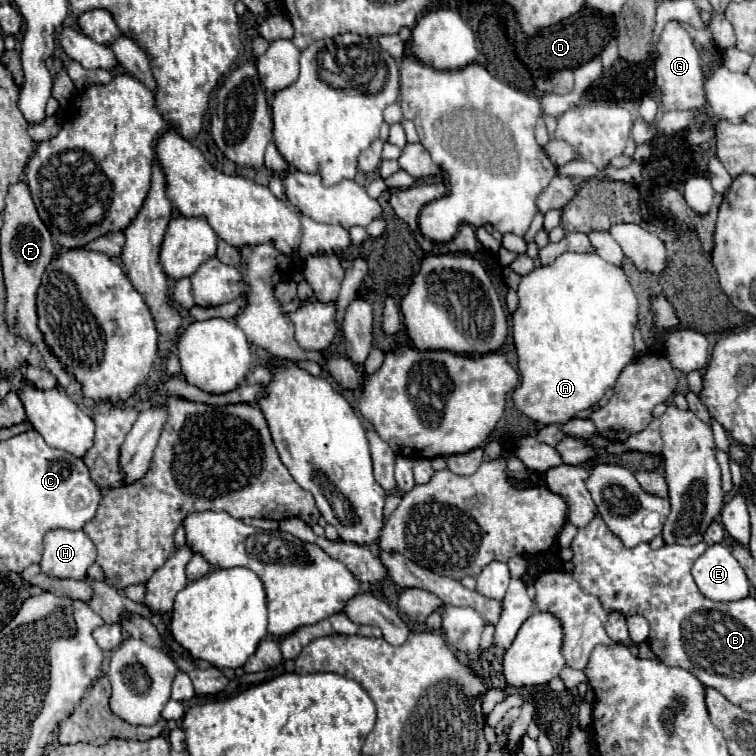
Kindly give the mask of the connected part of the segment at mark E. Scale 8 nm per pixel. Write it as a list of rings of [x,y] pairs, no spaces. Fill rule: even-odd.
[[[712,544],[694,562],[692,576],[700,592],[714,602],[734,602],[748,596],[750,582],[732,552],[722,544]]]

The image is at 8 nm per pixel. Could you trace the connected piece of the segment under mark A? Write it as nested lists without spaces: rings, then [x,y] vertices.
[[[570,252],[558,256],[558,260],[554,264],[536,268],[528,276],[524,276],[522,282],[518,284],[518,298],[520,298],[518,310],[512,314],[512,334],[514,334],[514,346],[516,346],[516,354],[518,354],[518,372],[522,376],[522,382],[512,390],[512,394],[510,394],[512,402],[514,402],[516,410],[520,410],[524,416],[528,416],[534,422],[540,422],[544,426],[566,422],[566,420],[574,418],[578,412],[582,412],[582,410],[590,408],[594,402],[598,402],[604,396],[604,392],[614,386],[614,382],[616,382],[618,374],[622,372],[622,368],[634,358],[632,324],[638,318],[638,300],[636,300],[634,290],[630,288],[628,278],[626,278],[622,268],[608,264],[598,254],[570,254]]]

